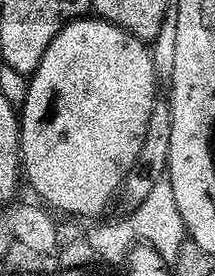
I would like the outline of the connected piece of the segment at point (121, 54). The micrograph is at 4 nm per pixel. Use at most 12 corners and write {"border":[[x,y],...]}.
{"border":[[72,19],[24,91],[23,178],[102,214],[142,149],[145,40]]}

